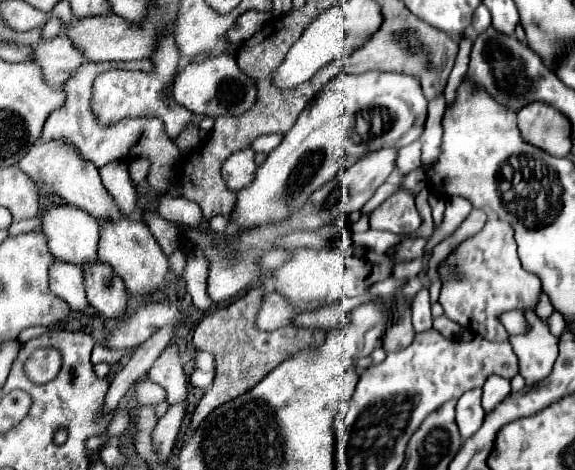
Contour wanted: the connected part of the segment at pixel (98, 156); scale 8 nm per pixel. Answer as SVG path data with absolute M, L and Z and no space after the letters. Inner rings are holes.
M123 61L123 63L83 63L81 69L77 69L77 73L73 73L73 77L69 77L69 81L65 81L65 85L61 89L65 89L65 105L61 105L61 109L55 109L47 121L45 121L45 129L43 129L43 139L61 139L65 137L71 145L75 145L81 155L89 161L93 161L97 167L103 167L111 161L133 161L133 159L149 159L151 167L147 173L147 183L159 191L165 193L169 179L173 177L173 167L179 159L179 149L175 145L173 139L169 139L169 135L165 133L165 125L155 119L155 117L138 117L123 119L116 124L101 127L97 125L89 101L91 101L91 85L93 79L109 69L139 69L141 71L141 61Z

